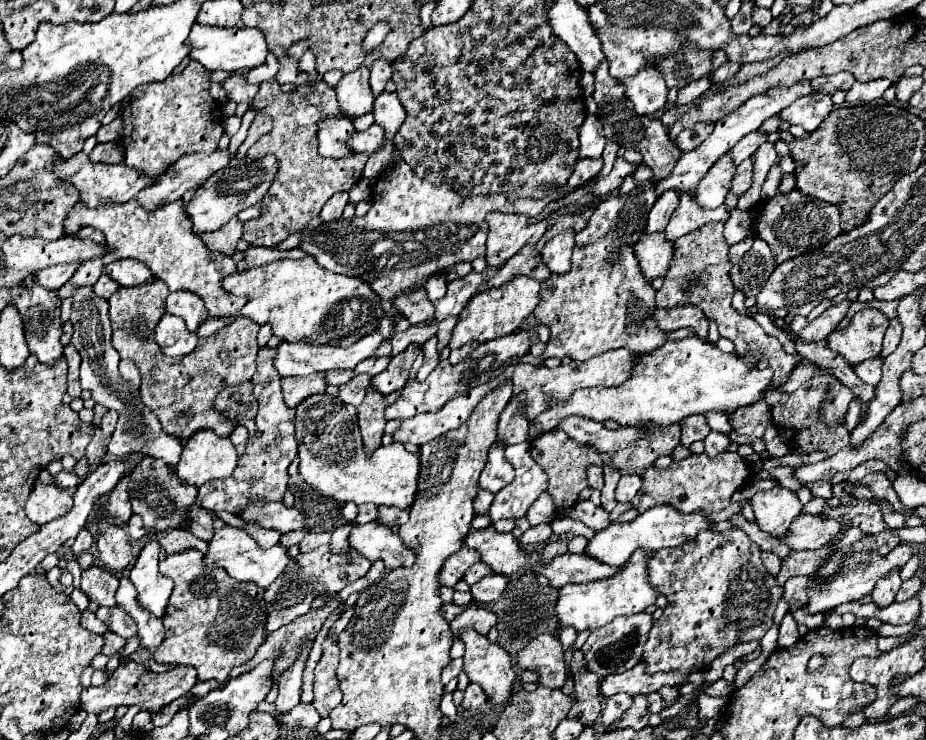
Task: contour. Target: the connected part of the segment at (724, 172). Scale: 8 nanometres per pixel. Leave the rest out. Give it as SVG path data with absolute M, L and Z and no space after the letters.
M724 155L722 159L716 161L716 165L710 167L710 171L696 189L696 201L702 209L716 209L724 203L732 185L734 171L736 167L732 155Z

